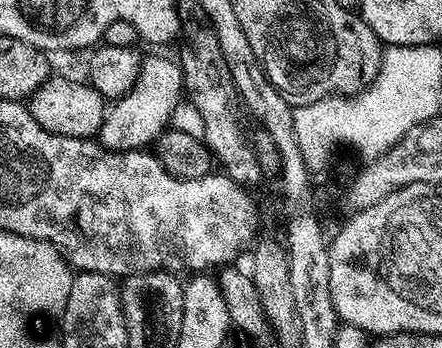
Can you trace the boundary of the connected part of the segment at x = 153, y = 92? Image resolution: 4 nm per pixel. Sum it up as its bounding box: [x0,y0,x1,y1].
[98,55,183,151]

